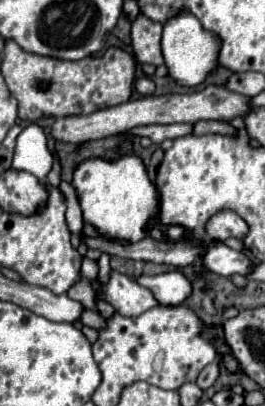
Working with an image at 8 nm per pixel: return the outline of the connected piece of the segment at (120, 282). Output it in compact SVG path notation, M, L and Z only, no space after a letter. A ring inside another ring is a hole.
M111 271L111 277L107 283L93 281L91 285L97 299L111 303L115 311L119 311L119 315L125 315L125 317L137 317L157 305L149 289L141 287L137 281L117 271Z

